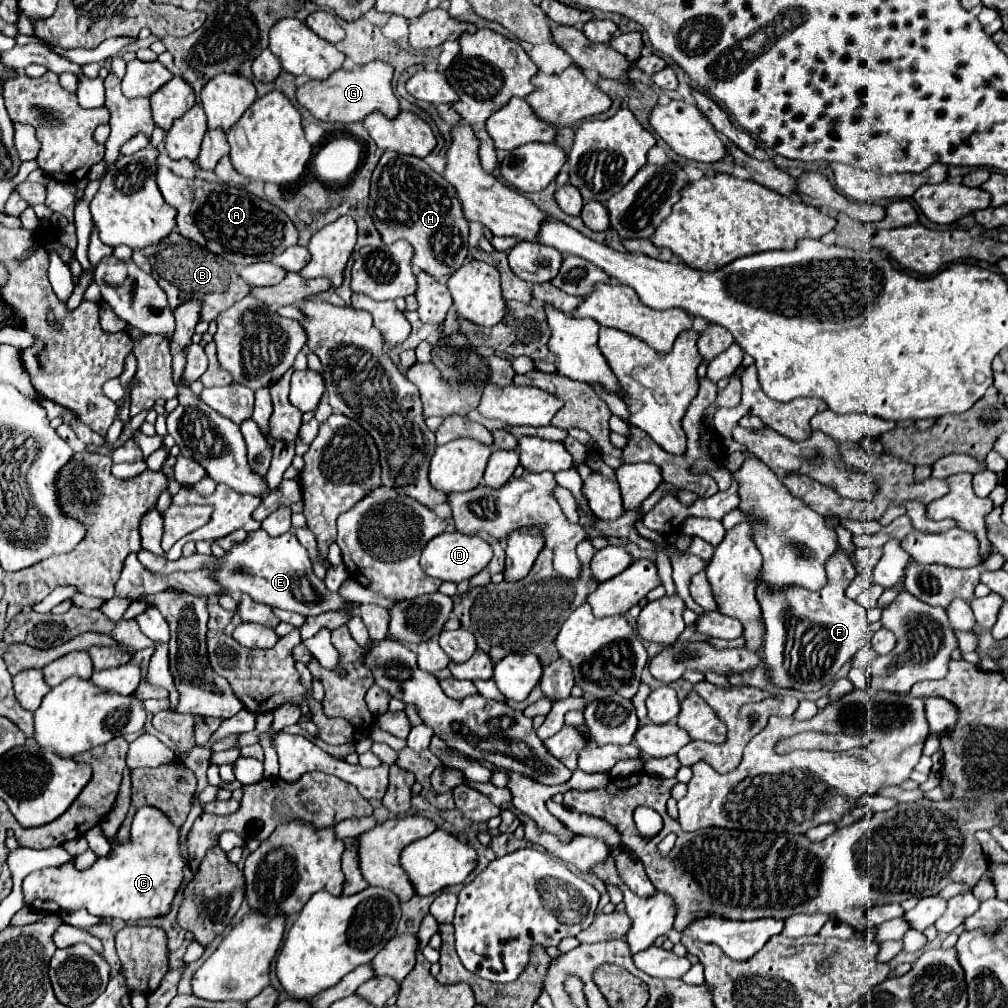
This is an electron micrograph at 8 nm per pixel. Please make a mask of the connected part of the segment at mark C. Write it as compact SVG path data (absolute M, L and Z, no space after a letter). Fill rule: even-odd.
M140 807L132 821L128 841L118 843L108 857L98 859L90 869L76 871L74 863L48 867L24 877L22 891L28 907L46 913L66 913L68 909L86 907L88 913L102 919L138 921L162 917L184 881L188 859L182 849L180 827L176 827L160 809Z

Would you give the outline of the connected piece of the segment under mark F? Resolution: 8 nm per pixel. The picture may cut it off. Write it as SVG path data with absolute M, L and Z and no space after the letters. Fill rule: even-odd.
M842 549L826 563L826 573L828 585L816 593L806 589L782 589L782 593L770 593L758 579L756 597L760 599L766 627L766 677L778 689L796 689L802 693L820 691L830 685L838 669L872 639L864 607L844 595L856 571ZM804 621L808 621L810 627L804 629Z

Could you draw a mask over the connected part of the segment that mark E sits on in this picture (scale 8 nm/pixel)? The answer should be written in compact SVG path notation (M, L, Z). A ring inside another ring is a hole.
M258 529L254 533L248 533L248 539L244 543L238 543L230 553L226 553L222 559L216 557L206 557L206 555L192 555L192 557L182 557L178 561L168 561L160 555L154 555L146 549L138 551L140 563L156 573L172 573L172 571L188 571L188 569L198 569L206 565L206 561L214 561L214 577L226 585L228 593L248 593L254 601L294 611L300 615L320 615L326 611L346 611L350 601L340 597L338 593L330 593L324 585L322 579L318 579L312 571L312 561L308 557L308 551L302 549L294 533L284 533L280 537L270 537L266 531ZM302 585L310 585L316 591L316 601L306 601L302 595Z

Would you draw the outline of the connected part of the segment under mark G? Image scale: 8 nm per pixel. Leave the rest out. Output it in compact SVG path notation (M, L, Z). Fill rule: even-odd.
M370 61L354 71L338 69L324 81L308 81L306 85L298 87L296 97L298 103L306 107L320 121L352 123L352 121L362 121L366 115L374 111L380 111L388 119L394 119L400 113L400 105L392 91L392 77L394 77L392 65L384 61Z

